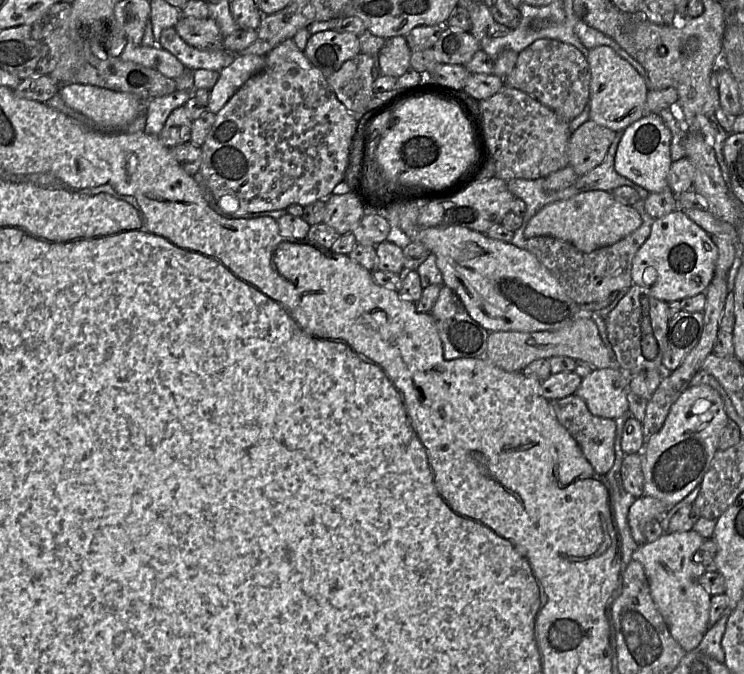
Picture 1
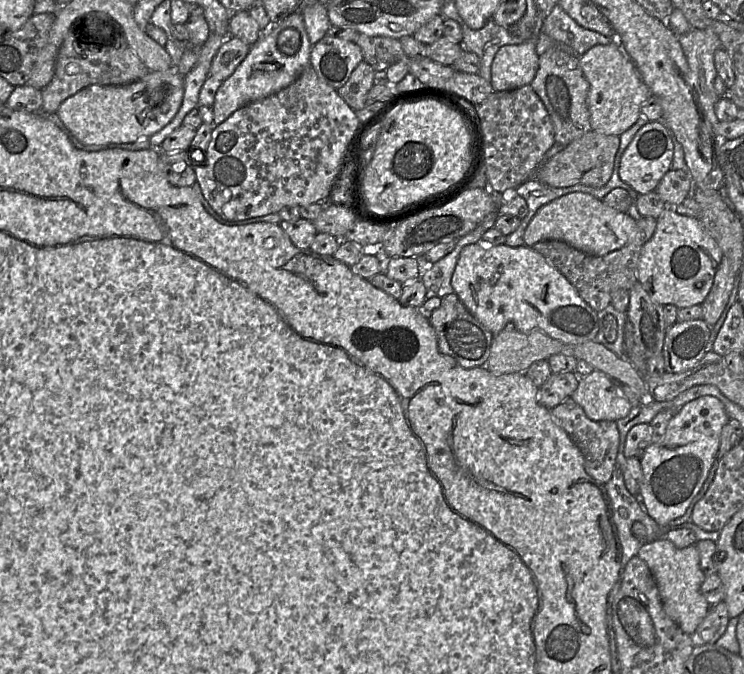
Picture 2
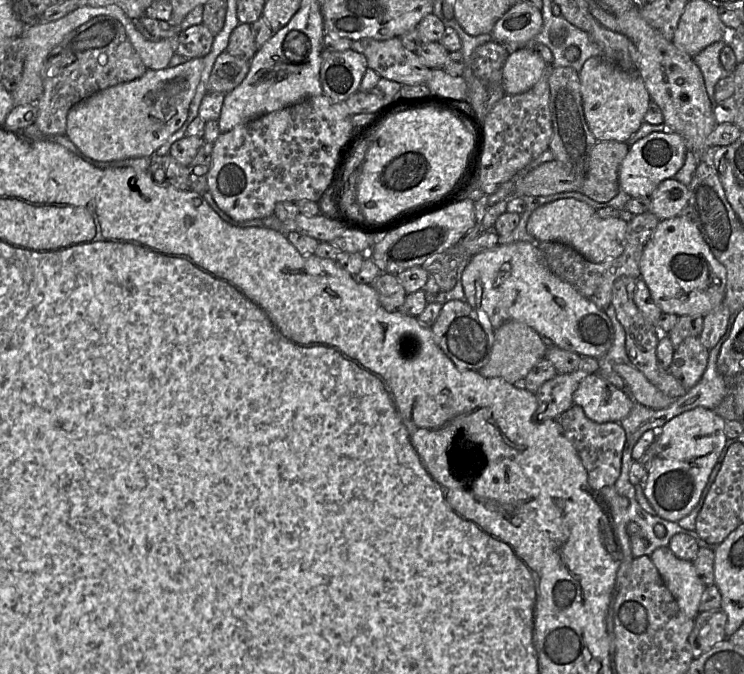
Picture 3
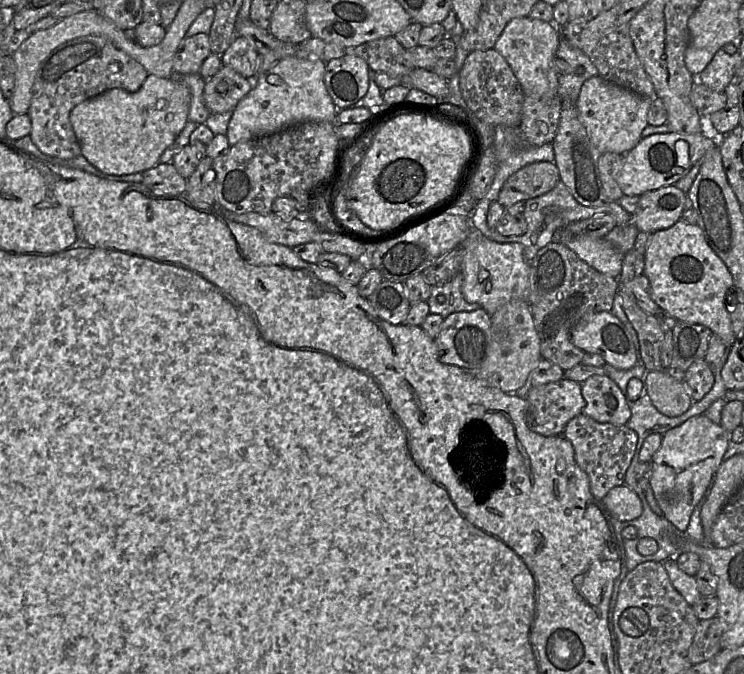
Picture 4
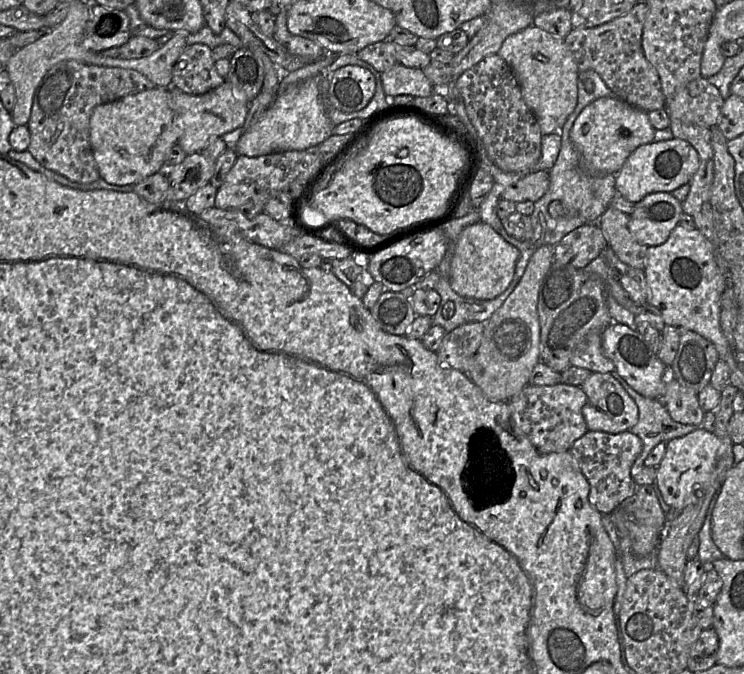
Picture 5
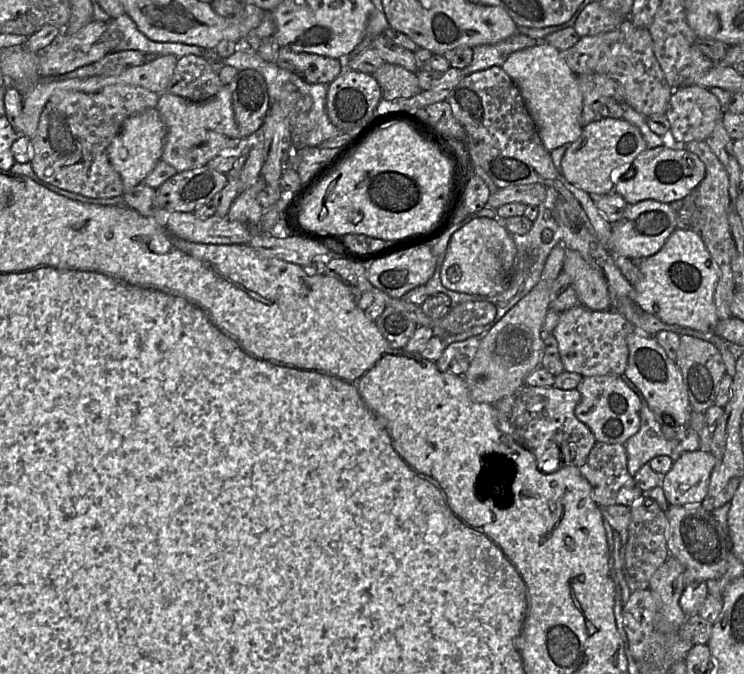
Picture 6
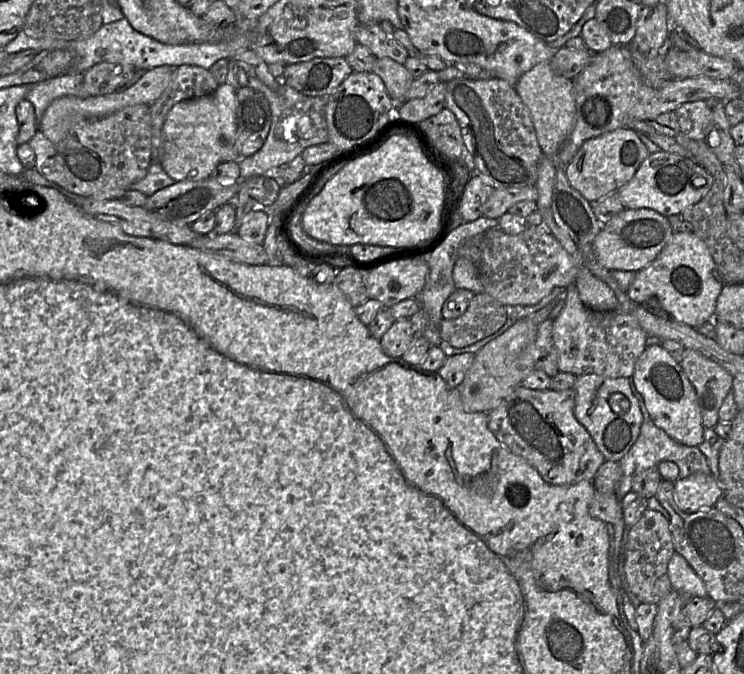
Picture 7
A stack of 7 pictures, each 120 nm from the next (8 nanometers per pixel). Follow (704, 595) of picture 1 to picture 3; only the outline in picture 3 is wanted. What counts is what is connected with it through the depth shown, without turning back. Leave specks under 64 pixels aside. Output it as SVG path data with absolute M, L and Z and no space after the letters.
M660 546L649 556L682 612L695 619L705 585L693 562L677 558L668 546Z

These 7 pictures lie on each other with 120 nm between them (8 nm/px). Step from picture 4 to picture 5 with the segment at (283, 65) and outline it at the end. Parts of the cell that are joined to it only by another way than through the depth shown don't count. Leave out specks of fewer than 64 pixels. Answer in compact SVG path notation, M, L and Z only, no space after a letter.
M319 74L305 80L301 84L289 84L283 90L279 90L278 86L278 92L271 105L266 110L264 117L241 135L235 151L237 152L237 155L258 157L274 152L305 150L313 146L318 146L328 137L333 135L333 129L334 125L328 118L320 99Z

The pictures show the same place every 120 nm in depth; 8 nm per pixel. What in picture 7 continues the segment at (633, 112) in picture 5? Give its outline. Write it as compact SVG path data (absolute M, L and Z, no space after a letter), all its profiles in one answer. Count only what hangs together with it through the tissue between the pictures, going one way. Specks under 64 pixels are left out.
M621 127L598 137L586 140L565 167L570 185L587 201L595 202L629 182L649 152L637 132Z

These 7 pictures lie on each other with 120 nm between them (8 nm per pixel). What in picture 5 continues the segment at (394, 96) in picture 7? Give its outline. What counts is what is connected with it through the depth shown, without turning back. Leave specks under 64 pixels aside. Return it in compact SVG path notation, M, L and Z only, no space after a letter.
M399 63L381 73L381 81L388 97L403 94L428 97L435 92L434 86L422 69L407 67Z

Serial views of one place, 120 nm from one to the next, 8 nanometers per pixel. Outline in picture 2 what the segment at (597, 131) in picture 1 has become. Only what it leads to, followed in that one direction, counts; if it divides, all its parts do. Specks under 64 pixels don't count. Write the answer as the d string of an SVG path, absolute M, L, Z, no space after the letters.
M590 130L581 138L562 148L553 158L544 163L534 178L552 188L565 188L576 184L600 188L611 178L619 145L619 136Z

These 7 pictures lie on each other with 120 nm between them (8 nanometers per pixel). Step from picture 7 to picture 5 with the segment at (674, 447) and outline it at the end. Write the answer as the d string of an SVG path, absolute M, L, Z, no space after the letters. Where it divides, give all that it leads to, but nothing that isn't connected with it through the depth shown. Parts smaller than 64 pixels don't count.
M615 371L611 374L618 380L638 407L638 421L629 429L629 432L638 436L642 442L642 450L635 459L633 468L631 468L631 476L634 478L645 467L644 461L656 445L683 437L699 427L698 425L675 422L661 400L642 396Z

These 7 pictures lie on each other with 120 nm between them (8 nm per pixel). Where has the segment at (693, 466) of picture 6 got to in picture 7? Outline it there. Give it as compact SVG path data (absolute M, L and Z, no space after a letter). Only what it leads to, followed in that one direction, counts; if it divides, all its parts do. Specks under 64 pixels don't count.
M695 473L674 482L674 498L685 513L713 508L722 496L722 487L712 474Z

